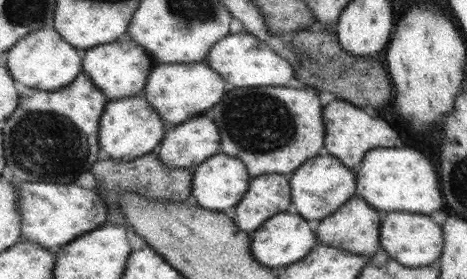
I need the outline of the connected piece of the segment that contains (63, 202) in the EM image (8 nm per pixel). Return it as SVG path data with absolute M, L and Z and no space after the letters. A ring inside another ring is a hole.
M19 182L18 210L22 215L20 240L45 246L57 254L61 248L108 222L110 207L95 190L73 184Z

